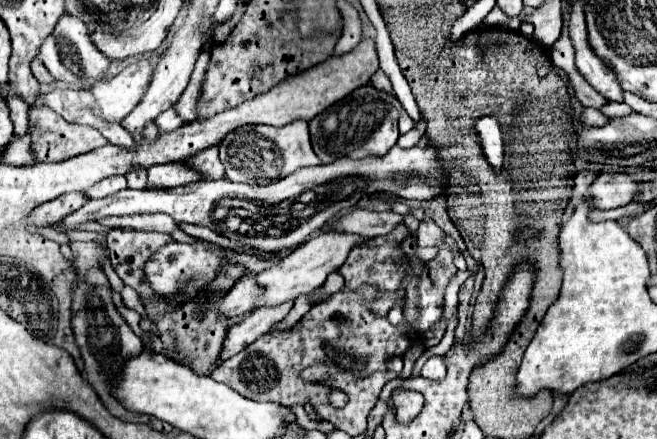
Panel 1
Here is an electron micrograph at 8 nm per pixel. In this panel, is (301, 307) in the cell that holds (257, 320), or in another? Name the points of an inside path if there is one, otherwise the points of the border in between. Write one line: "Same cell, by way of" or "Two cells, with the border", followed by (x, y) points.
Two cells, with the border (273, 330), (280, 321), (286, 318), (286, 315), (288, 315), (293, 307), (293, 302)

